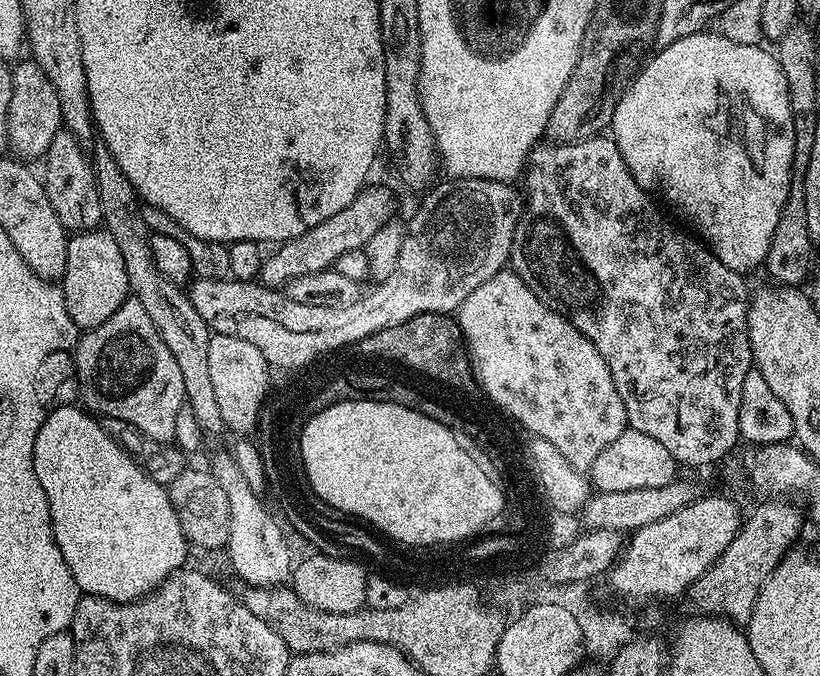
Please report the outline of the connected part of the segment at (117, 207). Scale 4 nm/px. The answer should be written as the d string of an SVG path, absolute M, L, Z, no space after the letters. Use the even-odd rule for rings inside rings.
M97 147L96 156L91 159L92 168L96 172L98 198L102 198L103 227L118 242L118 251L122 253L122 262L126 266L126 278L131 299L142 302L142 310L150 314L162 342L166 342L166 350L174 354L174 362L178 362L178 370L182 370L184 398L186 406L194 410L194 418L198 418L198 426L205 437L225 435L226 421L222 418L222 410L218 398L214 398L214 382L210 370L210 350L212 340L208 323L194 310L187 291L179 284L172 284L162 270L158 270L158 262L154 262L152 249L153 231L148 227L144 217L144 208L134 186L126 174L122 174L122 166L114 162L114 154L106 147Z

